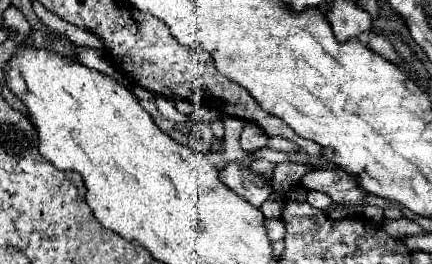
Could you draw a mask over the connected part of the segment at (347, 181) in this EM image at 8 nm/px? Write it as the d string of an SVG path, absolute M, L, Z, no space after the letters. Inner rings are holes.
M318 169L306 173L298 185L306 191L322 191L334 203L356 203L362 205L366 191L360 191L356 179L348 173L340 173L340 169Z

